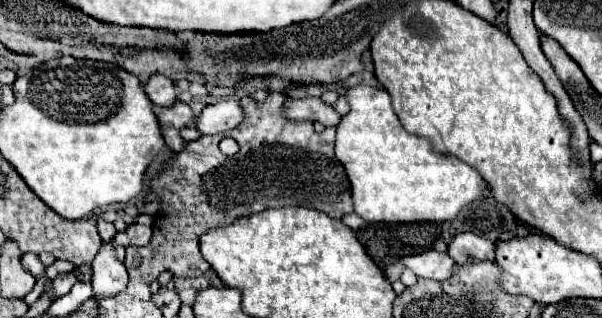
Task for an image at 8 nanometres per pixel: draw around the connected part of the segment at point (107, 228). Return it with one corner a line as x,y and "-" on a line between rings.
99,218
99,222
97,222
97,228
99,228
99,236
103,238
103,242
109,242
109,240
113,240
113,238
115,238
115,234
117,234
115,226
113,226
111,222
105,222
105,220
101,220
101,218

